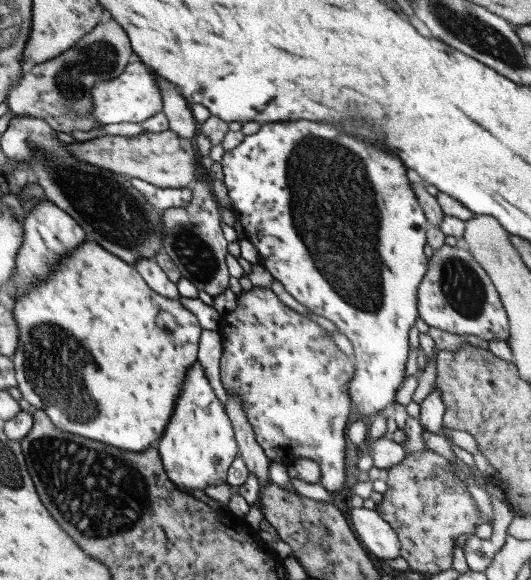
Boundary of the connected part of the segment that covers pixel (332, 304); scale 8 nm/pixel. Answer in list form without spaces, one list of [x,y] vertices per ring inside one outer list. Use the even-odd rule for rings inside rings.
[[[307,120],[261,124],[261,128],[255,134],[245,136],[241,144],[237,144],[233,150],[229,150],[221,156],[221,170],[223,170],[223,184],[227,188],[231,202],[233,202],[231,210],[243,228],[243,238],[247,242],[251,242],[261,256],[259,266],[263,266],[275,280],[279,280],[283,284],[285,292],[293,300],[297,300],[301,306],[311,310],[311,314],[331,320],[339,328],[339,334],[345,334],[349,338],[349,342],[353,344],[355,372],[349,382],[349,396],[353,402],[353,410],[357,410],[357,414],[363,414],[361,418],[369,420],[373,414],[377,414],[389,402],[395,400],[397,388],[403,382],[403,364],[405,364],[405,358],[409,352],[409,330],[415,326],[415,322],[419,318],[417,288],[427,272],[427,258],[423,256],[423,246],[427,244],[425,232],[427,232],[429,224],[427,224],[425,214],[413,196],[413,190],[407,184],[411,174],[401,166],[401,162],[395,156],[387,154],[383,148],[371,148],[367,142],[353,140],[351,136],[345,136],[343,132],[335,130],[329,124],[317,124],[317,122],[307,122]]]

